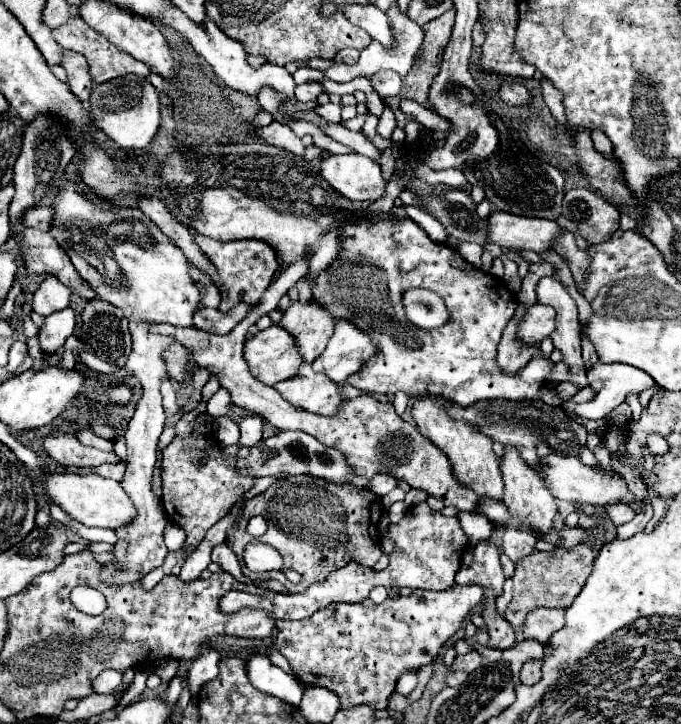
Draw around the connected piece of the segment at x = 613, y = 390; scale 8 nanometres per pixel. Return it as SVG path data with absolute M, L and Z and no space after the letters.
M623 363L601 365L597 371L597 379L603 381L603 389L597 393L597 397L579 405L567 401L569 411L575 411L579 417L601 419L607 417L629 395L641 395L645 389L657 385L647 373Z

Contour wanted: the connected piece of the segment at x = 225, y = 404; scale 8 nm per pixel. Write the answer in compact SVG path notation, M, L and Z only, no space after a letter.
M219 389L207 403L207 413L211 417L221 417L221 415L227 415L231 407L231 395L225 391L225 389Z

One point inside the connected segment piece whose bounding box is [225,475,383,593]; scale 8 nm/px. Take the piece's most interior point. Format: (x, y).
(317, 526)

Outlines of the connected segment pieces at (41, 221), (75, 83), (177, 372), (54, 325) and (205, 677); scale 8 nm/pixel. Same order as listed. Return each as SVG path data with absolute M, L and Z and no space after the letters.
M31 207L27 213L23 213L21 223L25 227L35 227L41 231L51 229L51 219L53 219L53 211L49 207Z
M63 51L61 67L67 71L67 85L71 87L75 97L79 97L81 101L89 101L89 95L91 95L95 83L89 75L85 57L75 51Z
M173 343L171 347L167 347L167 351L163 353L163 361L167 365L167 373L171 379L179 381L179 383L187 383L189 377L189 369L193 367L189 361L189 353L183 351L183 347L179 347L179 343Z
M63 309L63 311L57 311L49 317L45 317L45 323L41 325L39 329L39 347L41 347L41 353L57 353L65 339L69 335L73 335L73 329L75 329L75 311L73 309Z
M207 649L205 653L201 653L189 669L189 689L191 695L197 695L199 689L211 681L215 675L219 673L219 651L215 649Z

